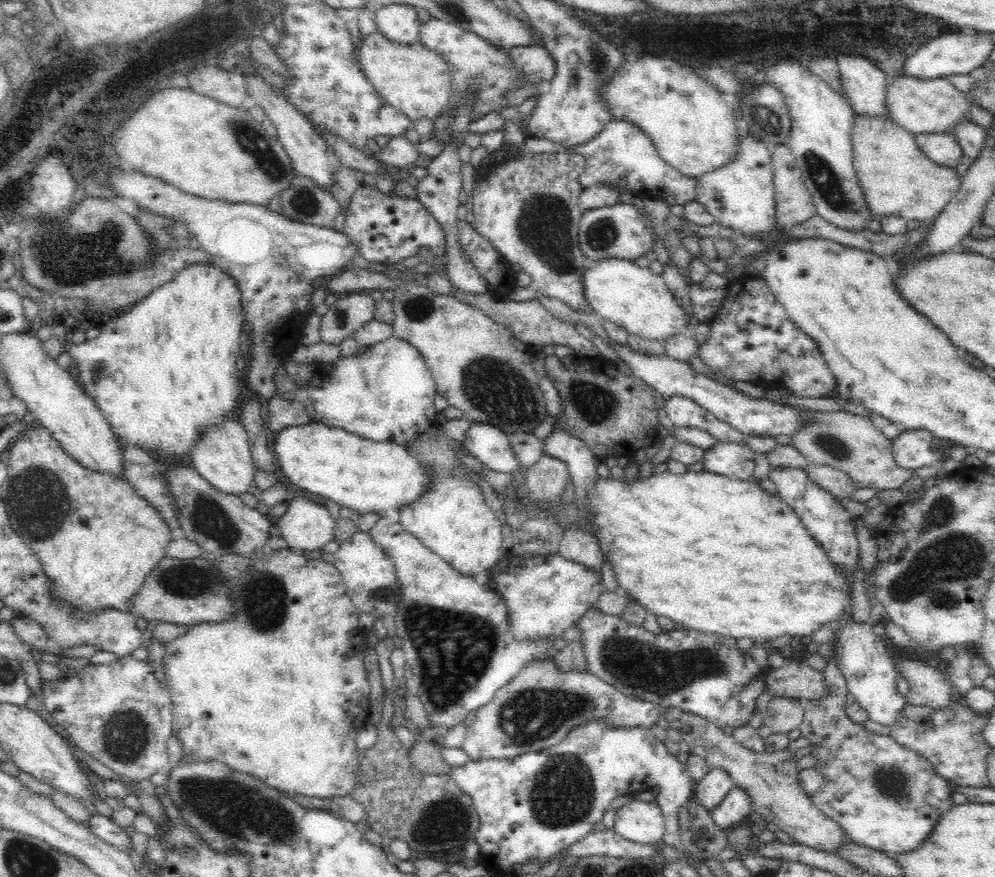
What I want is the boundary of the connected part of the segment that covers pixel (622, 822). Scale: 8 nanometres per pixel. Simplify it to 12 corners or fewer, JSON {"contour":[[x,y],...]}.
{"contour":[[637,796],[617,810],[612,829],[638,844],[660,844],[664,815]]}

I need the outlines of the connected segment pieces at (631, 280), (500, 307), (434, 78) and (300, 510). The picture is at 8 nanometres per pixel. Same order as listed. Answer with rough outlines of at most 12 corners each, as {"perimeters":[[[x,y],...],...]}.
{"perimeters":[[[634,261],[587,262],[598,318],[663,342],[689,332],[662,276]],[[454,291],[534,349],[566,345],[599,355],[574,325],[555,318],[539,299],[512,301]],[[380,31],[355,50],[366,81],[413,123],[450,113],[450,67]],[[296,497],[273,520],[297,552],[322,550],[335,520],[322,502]]]}

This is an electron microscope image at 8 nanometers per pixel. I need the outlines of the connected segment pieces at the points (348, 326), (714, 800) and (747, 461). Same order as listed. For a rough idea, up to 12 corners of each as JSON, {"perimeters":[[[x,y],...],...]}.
{"perimeters":[[[347,292],[322,316],[322,342],[339,344],[374,319],[370,293]],[[720,768],[695,783],[693,798],[711,812],[734,786]],[[717,440],[701,461],[708,472],[752,481],[746,443]]]}

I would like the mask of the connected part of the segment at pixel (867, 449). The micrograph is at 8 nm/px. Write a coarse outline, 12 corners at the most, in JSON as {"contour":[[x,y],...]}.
{"contour":[[806,411],[790,436],[809,464],[856,488],[899,488],[892,441],[869,418]]}

